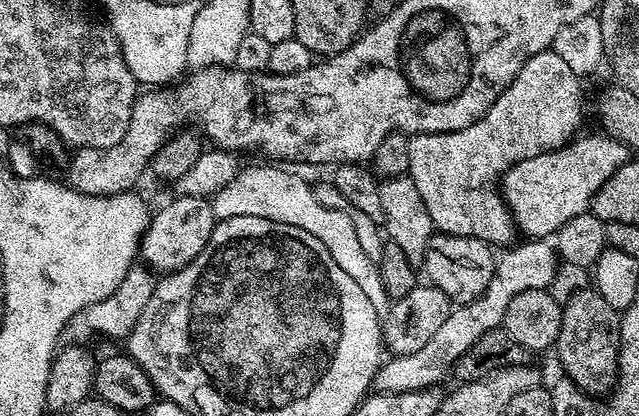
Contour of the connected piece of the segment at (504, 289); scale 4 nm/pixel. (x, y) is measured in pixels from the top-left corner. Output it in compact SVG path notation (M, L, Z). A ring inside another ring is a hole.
M524 239L521 242L520 246L517 244L505 248L501 252L504 254L495 258L492 278L483 293L473 301L457 304L449 312L442 327L438 327L438 331L434 331L434 335L430 335L430 339L426 339L418 351L393 356L388 359L392 361L385 360L381 364L374 376L374 385L379 392L401 393L439 386L439 381L449 376L452 364L466 351L470 351L470 347L474 347L482 335L501 328L506 307L510 307L510 299L514 299L514 295L522 295L522 291L527 289L548 289L551 286L558 266L555 248L544 239Z

